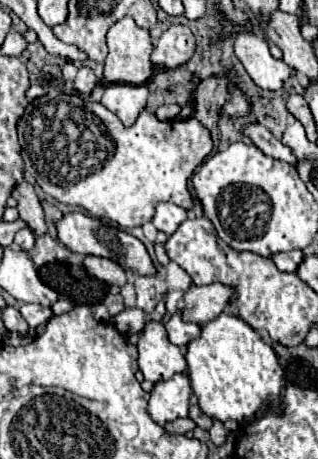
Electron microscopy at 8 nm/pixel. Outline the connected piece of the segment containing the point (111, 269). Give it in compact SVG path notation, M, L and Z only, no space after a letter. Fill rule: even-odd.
M85 256L85 268L89 274L93 274L95 278L107 282L107 284L115 284L119 288L123 288L127 284L127 274L125 270L115 264L109 258L97 258L97 256Z

